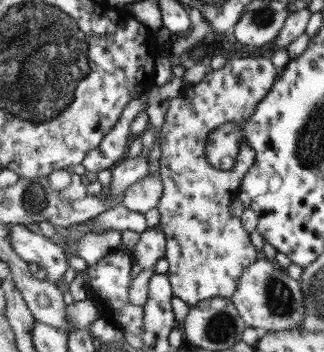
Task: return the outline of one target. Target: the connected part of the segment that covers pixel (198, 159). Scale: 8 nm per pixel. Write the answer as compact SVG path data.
M268 58L227 59L222 68L207 72L200 82L182 89L181 96L171 102L164 126L159 131L157 137L161 147L159 174L164 183L164 194L157 209L161 215L159 223L167 236L168 248L165 258L169 263L169 269L166 274L172 283L174 297L181 298L191 307L207 299L233 299L235 291L239 289L243 270L262 256L261 252L255 249L243 220L235 218L230 210L230 205L237 197L247 172L256 164L255 148L251 147L247 140L243 140L235 165L230 170L223 171L210 162L206 147L212 131L226 123L242 125L256 113L259 103L271 94L280 76L280 70Z

